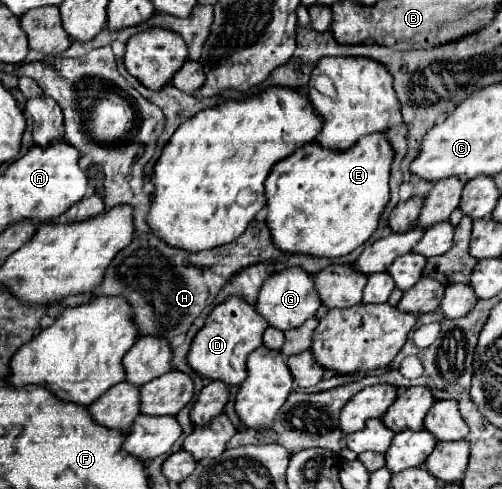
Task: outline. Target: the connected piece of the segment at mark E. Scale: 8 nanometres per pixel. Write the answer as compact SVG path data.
M384 133L362 137L346 153L322 149L312 141L278 161L266 179L266 223L274 245L288 253L332 259L366 243L390 201L392 161L394 149Z

